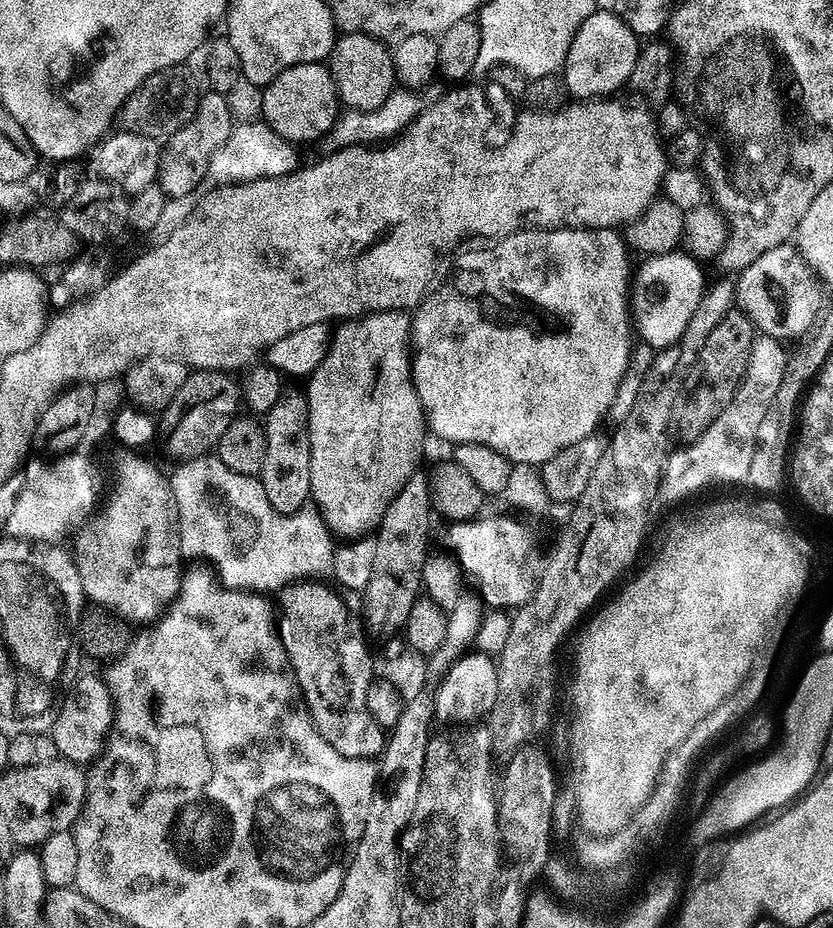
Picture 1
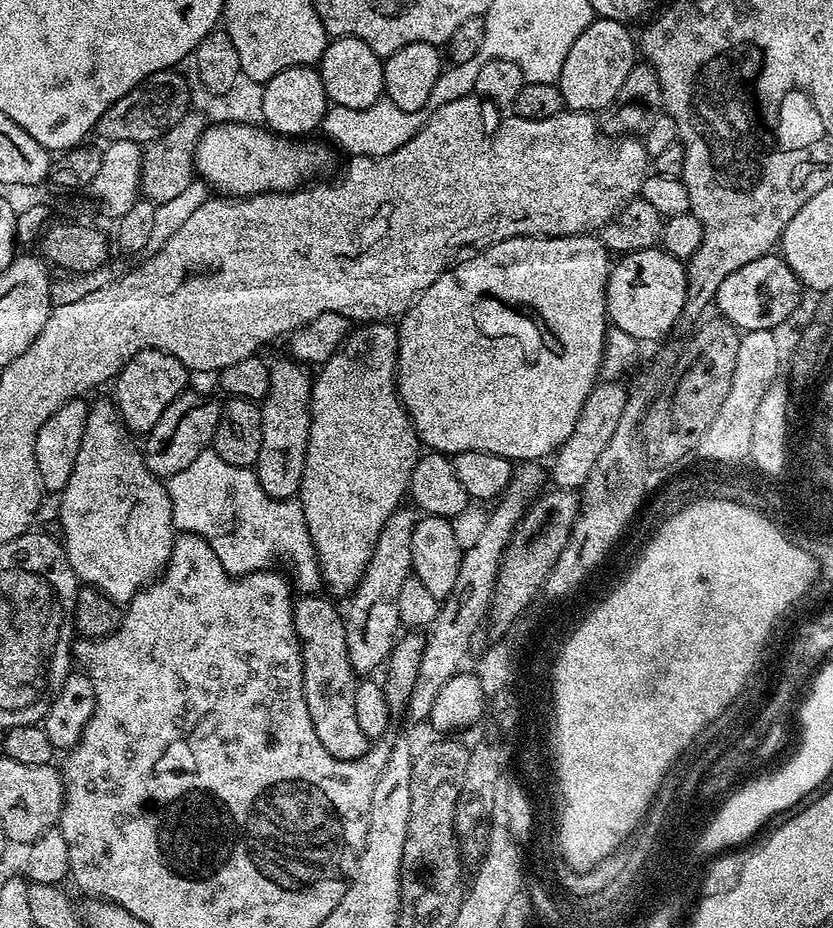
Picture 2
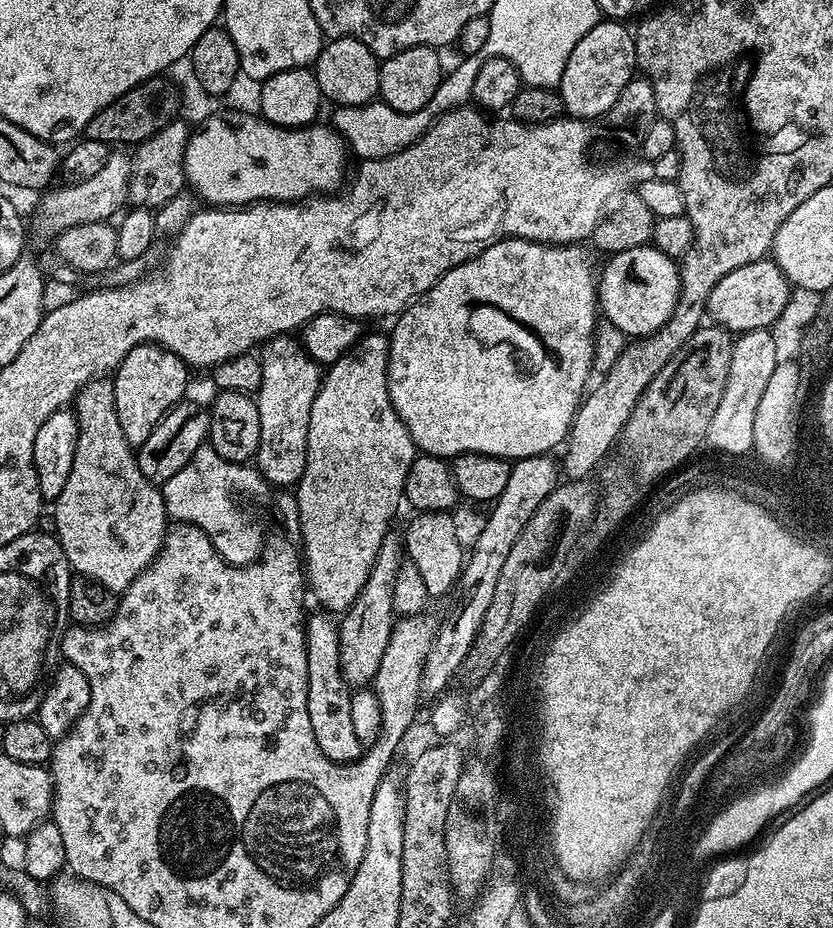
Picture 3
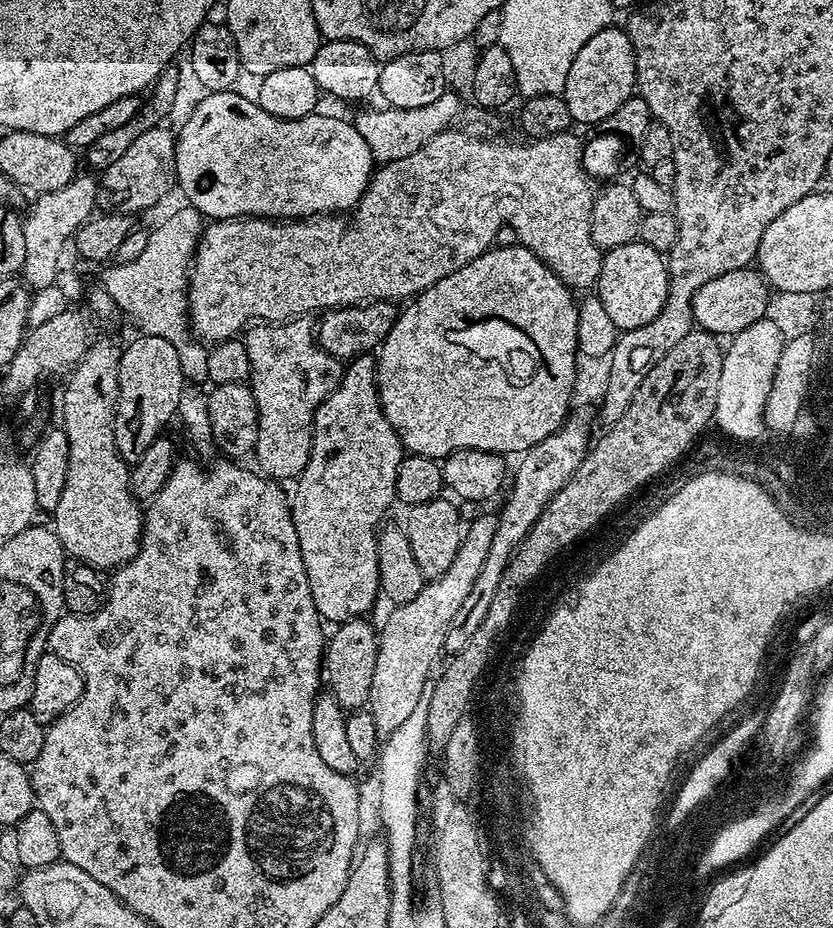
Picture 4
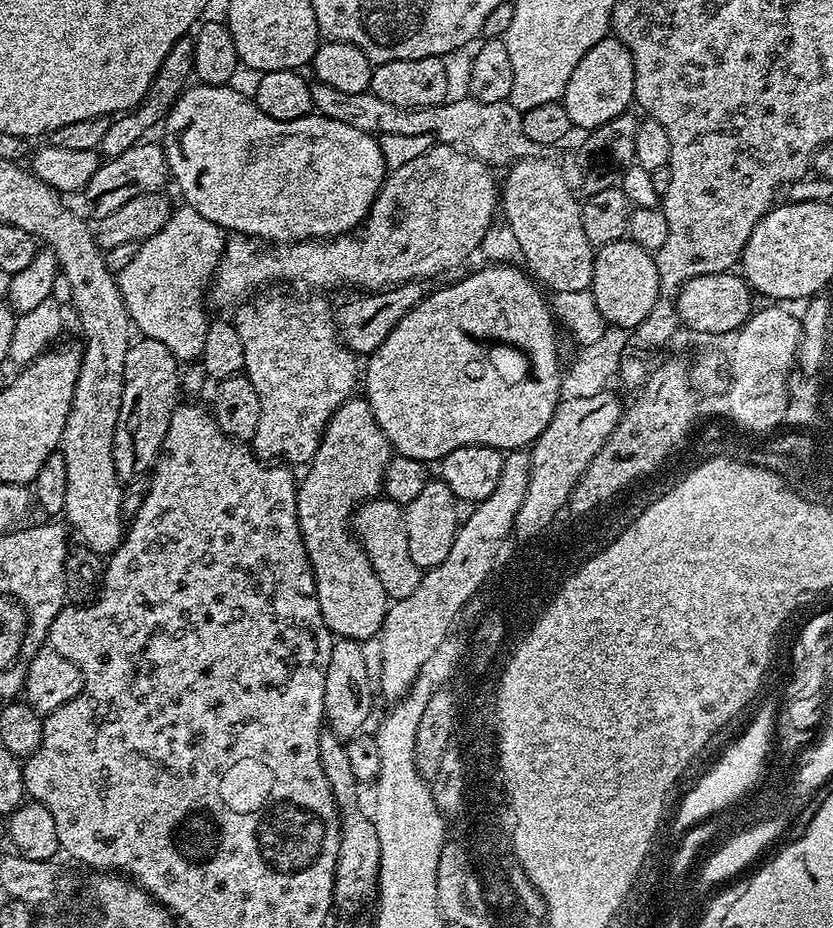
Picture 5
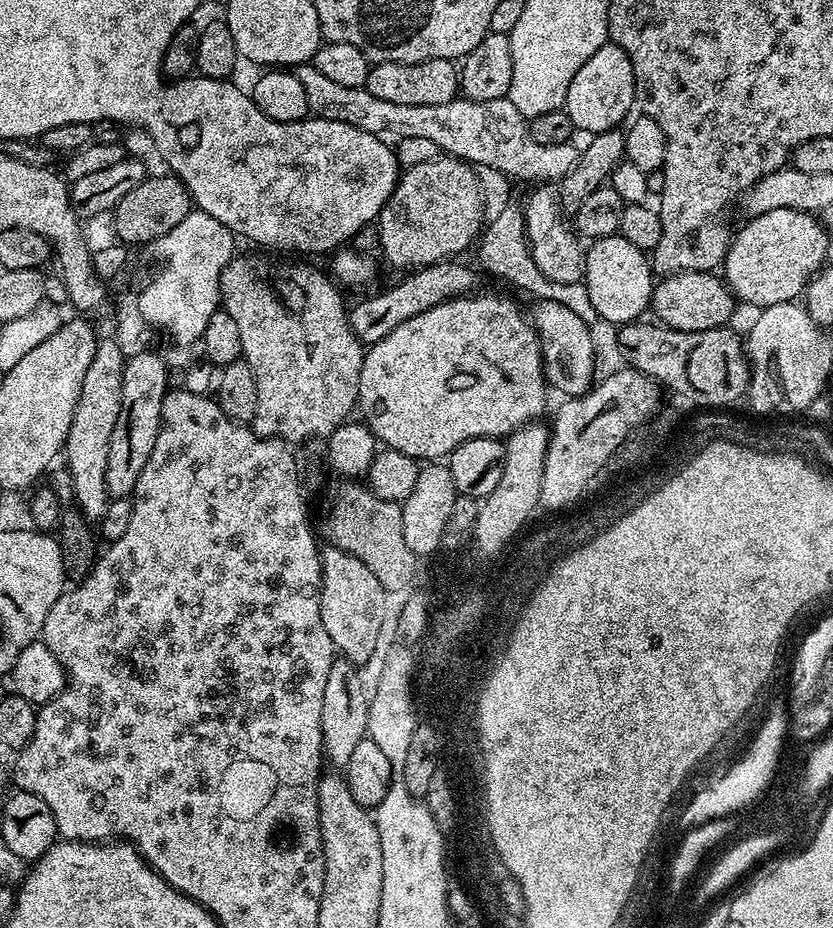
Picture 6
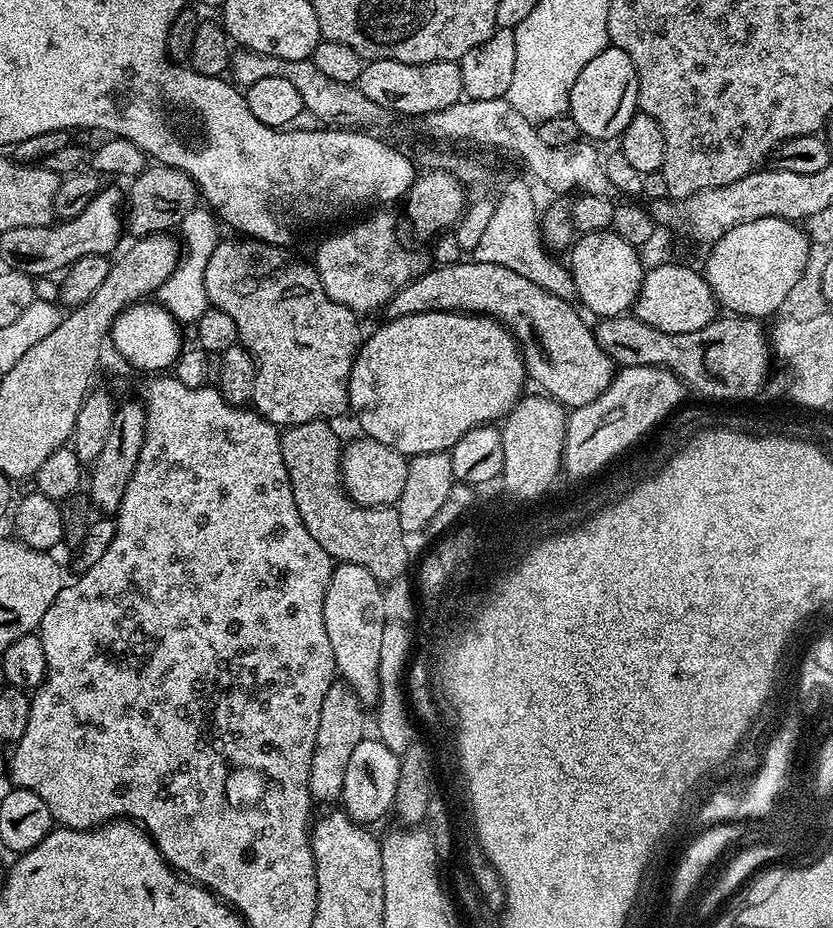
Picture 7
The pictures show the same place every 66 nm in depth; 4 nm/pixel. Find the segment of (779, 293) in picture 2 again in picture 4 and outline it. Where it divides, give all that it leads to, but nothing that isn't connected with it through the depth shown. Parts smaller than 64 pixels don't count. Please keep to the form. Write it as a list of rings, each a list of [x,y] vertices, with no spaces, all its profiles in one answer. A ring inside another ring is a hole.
[[[755,267],[730,270],[718,278],[710,278],[710,282],[694,294],[692,318],[703,331],[717,338],[731,338],[746,330],[746,326],[754,326],[754,322],[767,317],[769,297],[770,285]]]

